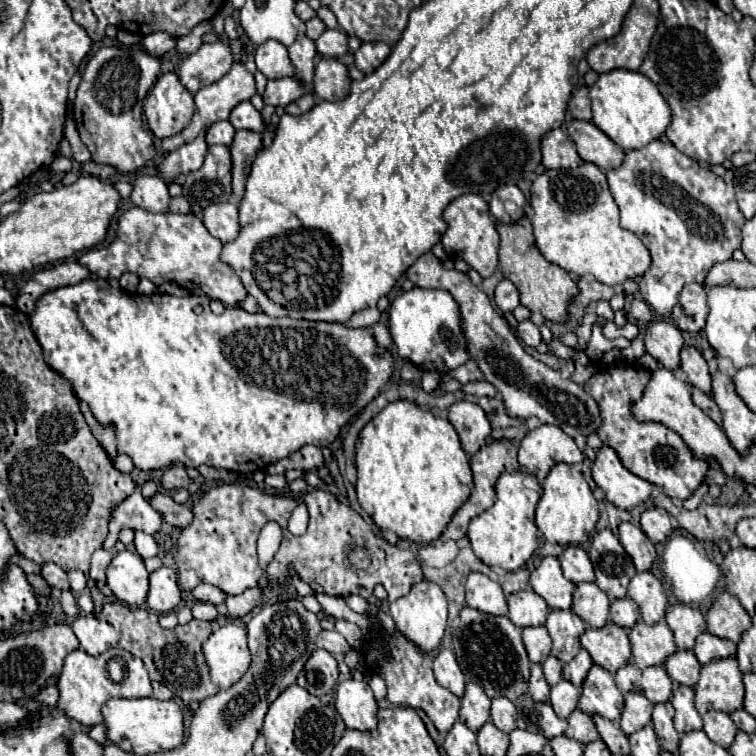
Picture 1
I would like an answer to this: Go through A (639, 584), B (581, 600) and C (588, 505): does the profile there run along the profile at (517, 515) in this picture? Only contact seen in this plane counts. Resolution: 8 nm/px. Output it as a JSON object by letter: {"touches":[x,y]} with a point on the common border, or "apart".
{"A":"apart","B":"apart","C":{"touches":[535,511]}}

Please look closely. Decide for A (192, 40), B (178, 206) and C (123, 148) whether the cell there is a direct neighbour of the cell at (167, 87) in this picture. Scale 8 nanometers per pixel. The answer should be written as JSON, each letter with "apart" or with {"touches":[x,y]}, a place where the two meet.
{"A":"apart","B":"apart","C":{"touches":[142,108]}}

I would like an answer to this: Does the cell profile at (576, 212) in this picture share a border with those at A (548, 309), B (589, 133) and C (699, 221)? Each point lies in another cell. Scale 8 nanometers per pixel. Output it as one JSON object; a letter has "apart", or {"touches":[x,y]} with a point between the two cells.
{"A":{"touches":[543,254]},"B":{"touches":[595,164]},"C":{"touches":[624,227]}}

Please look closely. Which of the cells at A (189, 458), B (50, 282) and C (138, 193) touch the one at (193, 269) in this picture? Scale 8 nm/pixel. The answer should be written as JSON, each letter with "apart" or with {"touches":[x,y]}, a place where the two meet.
{"A":{"touches":[201,294]},"B":{"touches":[84,266]},"C":{"touches":[150,211]}}

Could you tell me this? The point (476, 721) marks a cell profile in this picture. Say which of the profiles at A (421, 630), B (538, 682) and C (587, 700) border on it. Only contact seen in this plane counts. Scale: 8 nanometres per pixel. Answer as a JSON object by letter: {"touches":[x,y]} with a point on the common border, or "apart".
{"A":"apart","B":"apart","C":"apart"}

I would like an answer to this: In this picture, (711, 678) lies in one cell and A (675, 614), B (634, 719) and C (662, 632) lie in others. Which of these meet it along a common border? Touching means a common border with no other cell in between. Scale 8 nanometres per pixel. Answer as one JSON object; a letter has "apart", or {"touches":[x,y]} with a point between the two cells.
{"A":"apart","B":"apart","C":"apart"}

